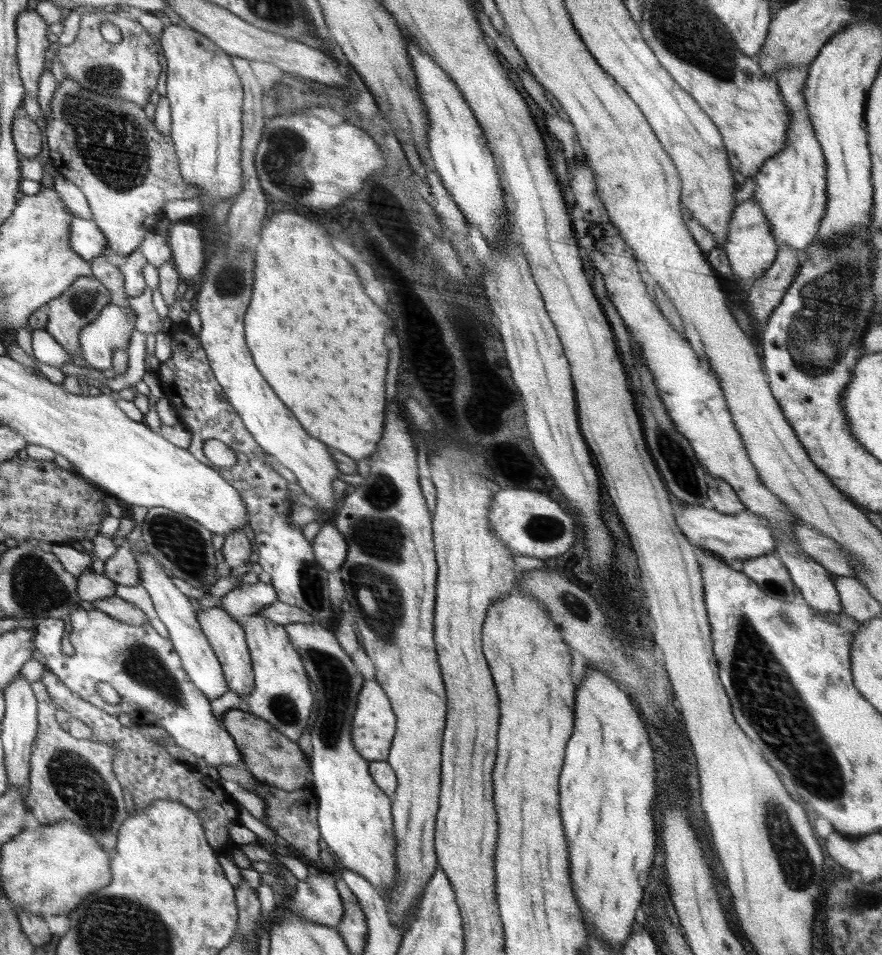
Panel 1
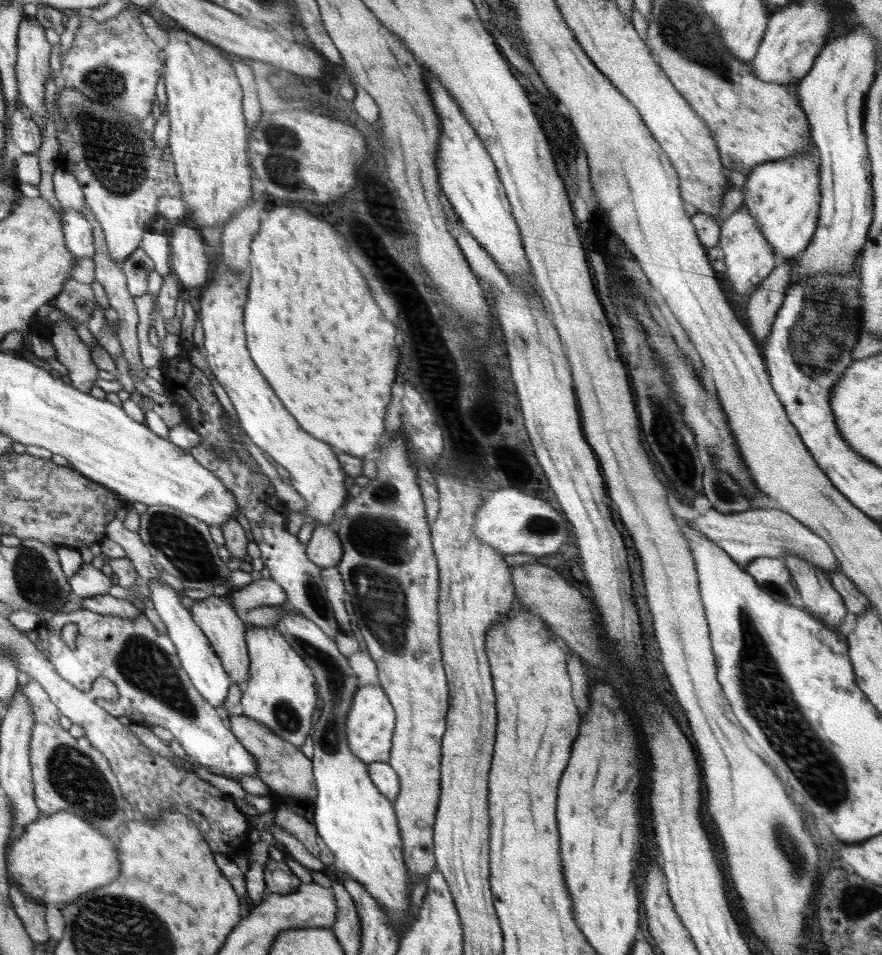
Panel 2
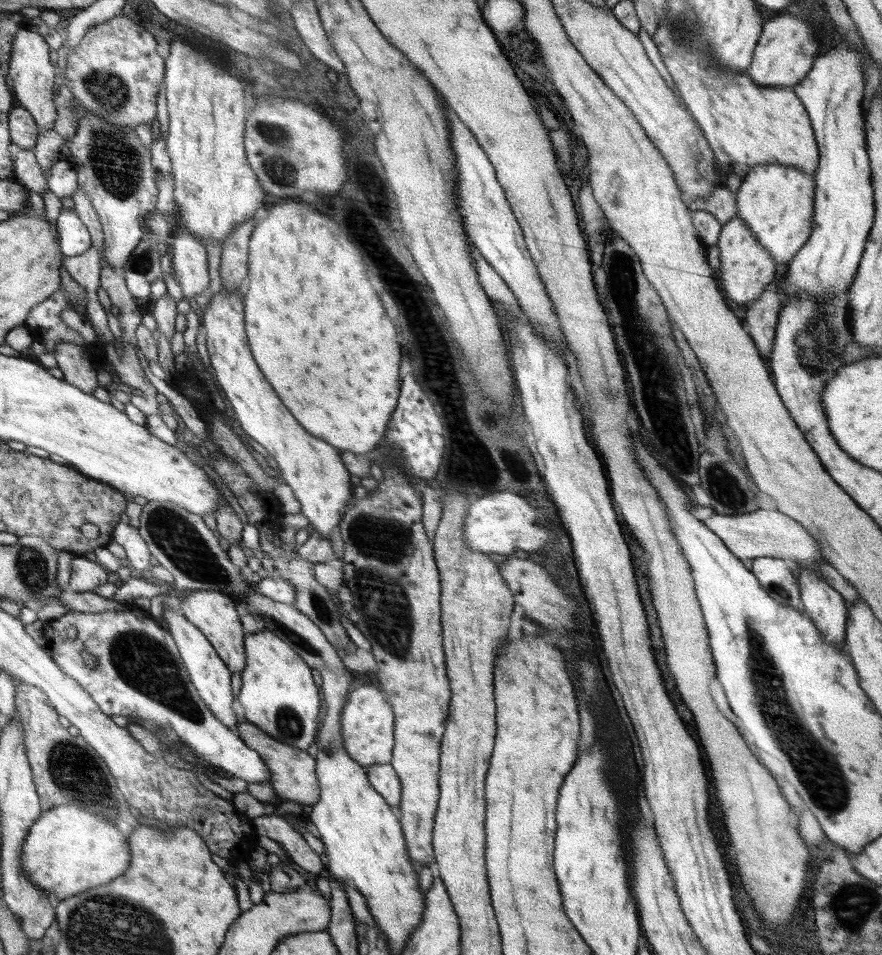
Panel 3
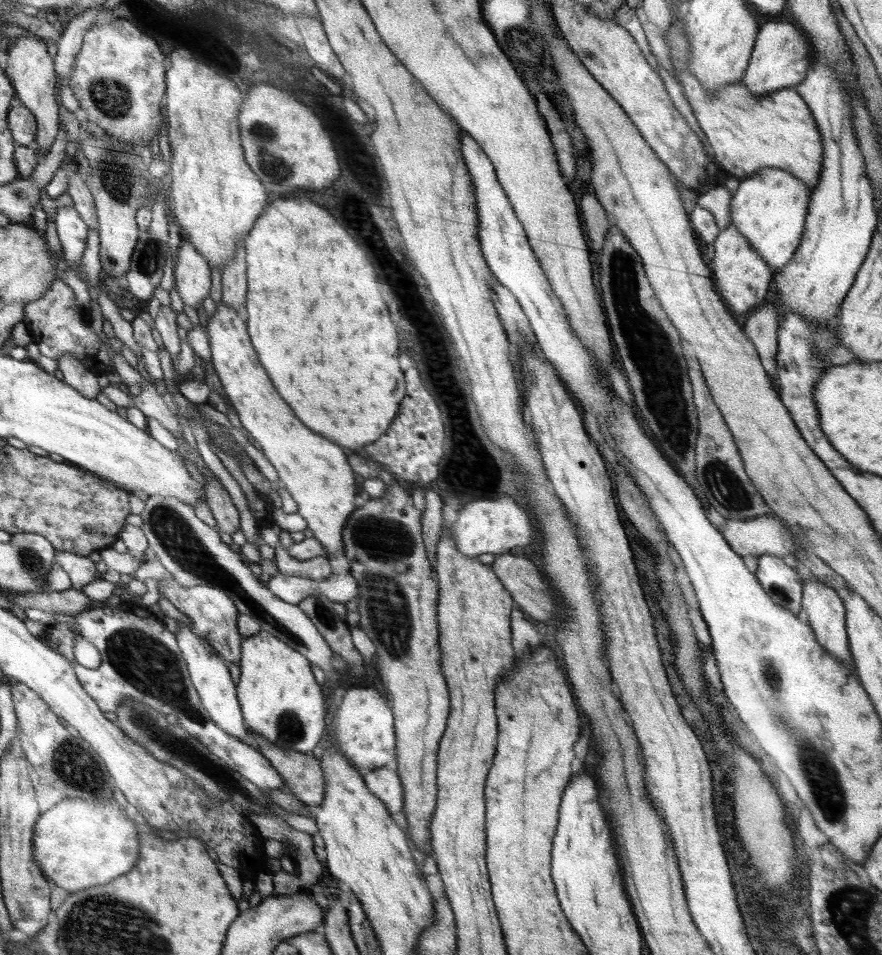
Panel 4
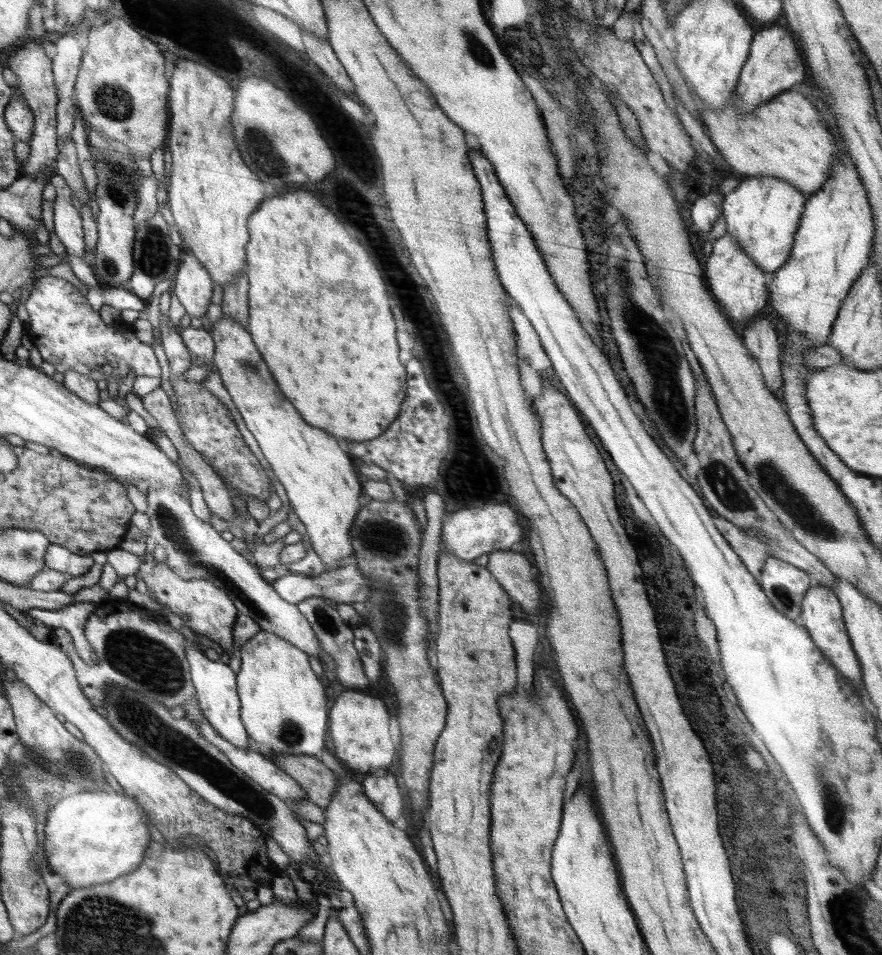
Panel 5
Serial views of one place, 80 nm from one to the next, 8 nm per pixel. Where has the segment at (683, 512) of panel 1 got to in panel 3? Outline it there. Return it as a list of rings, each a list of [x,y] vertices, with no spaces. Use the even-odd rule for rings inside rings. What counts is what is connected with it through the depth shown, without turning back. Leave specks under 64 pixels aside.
[[[756,509],[754,512],[736,516],[714,513],[703,523],[718,538],[722,539],[726,548],[736,558],[742,561],[760,557],[772,557],[789,558],[804,564],[815,564],[824,559],[819,549],[819,542],[800,523],[786,516],[779,509]]]

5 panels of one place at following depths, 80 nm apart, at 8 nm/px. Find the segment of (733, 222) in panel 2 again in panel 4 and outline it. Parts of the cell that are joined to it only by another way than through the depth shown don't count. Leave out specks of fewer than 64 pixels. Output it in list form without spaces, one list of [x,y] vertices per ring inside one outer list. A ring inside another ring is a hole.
[[[732,224],[719,231],[713,242],[715,255],[710,265],[712,280],[722,300],[734,315],[741,315],[759,307],[766,300],[768,290],[772,289],[774,271],[764,262],[748,242],[748,239]]]

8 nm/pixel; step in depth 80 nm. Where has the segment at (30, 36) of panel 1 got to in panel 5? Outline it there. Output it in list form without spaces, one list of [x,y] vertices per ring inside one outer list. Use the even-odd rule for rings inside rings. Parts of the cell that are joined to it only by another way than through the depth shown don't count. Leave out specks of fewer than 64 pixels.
[[[32,40],[14,51],[7,58],[6,66],[16,74],[21,98],[27,101],[35,116],[35,130],[29,140],[31,151],[27,163],[24,164],[25,176],[37,177],[40,175],[48,183],[55,172],[55,164],[52,162],[56,156],[59,156],[58,150],[56,150],[56,102],[58,102],[59,96],[56,96],[55,78],[52,78],[53,60],[44,54],[42,46],[38,46],[38,43]]]

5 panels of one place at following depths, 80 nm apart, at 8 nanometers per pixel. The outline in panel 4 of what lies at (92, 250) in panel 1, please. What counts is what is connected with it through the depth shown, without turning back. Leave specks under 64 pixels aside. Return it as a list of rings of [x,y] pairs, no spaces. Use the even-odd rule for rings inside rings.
[[[58,207],[54,212],[58,238],[62,246],[62,254],[74,270],[87,248],[87,238],[90,234],[87,223],[76,212],[74,207]]]

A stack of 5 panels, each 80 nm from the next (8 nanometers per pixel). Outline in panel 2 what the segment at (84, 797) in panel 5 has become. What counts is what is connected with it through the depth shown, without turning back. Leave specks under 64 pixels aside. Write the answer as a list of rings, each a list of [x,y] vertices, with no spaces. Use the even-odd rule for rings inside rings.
[[[60,811],[48,817],[40,816],[27,827],[24,835],[15,840],[14,846],[10,846],[5,859],[7,879],[11,884],[19,885],[27,896],[39,901],[39,904],[48,906],[54,904],[60,910],[86,892],[94,891],[98,886],[110,884],[120,874],[120,868],[118,868],[120,854],[116,854],[116,848],[112,846],[112,842],[116,841],[112,841],[106,833],[79,814]]]

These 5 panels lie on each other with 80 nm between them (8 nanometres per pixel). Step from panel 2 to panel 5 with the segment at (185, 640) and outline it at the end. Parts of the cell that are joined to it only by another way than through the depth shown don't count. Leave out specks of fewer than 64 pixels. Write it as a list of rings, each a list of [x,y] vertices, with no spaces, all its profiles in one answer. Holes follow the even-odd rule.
[[[192,641],[187,644],[188,660],[191,661],[190,671],[191,680],[194,681],[197,698],[199,700],[199,708],[204,713],[207,721],[219,732],[225,739],[228,739],[233,745],[239,749],[248,749],[248,732],[244,728],[243,720],[240,720],[242,709],[236,692],[236,674],[226,664],[222,662],[212,662],[208,660]]]

